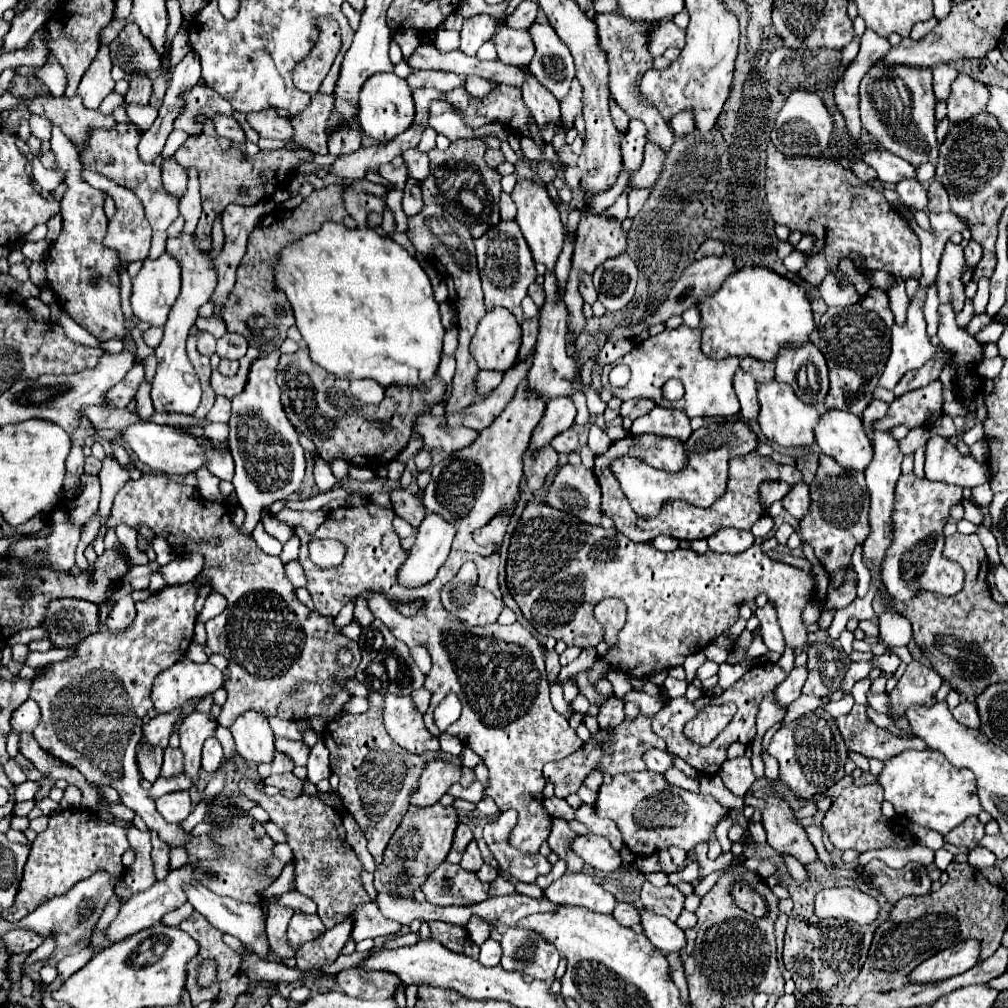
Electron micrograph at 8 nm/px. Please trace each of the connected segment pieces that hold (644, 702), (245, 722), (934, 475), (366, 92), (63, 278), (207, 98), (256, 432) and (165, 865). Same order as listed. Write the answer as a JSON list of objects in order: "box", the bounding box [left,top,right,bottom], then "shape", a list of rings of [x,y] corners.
[{"box":[624,691,667,716],"shape":[[[630,691],[624,698],[625,702],[633,701],[639,706],[643,715],[653,716],[657,713],[667,701],[662,696],[653,697],[644,692]]]},{"box":[229,711,275,763],"shape":[[[255,711],[243,713],[229,729],[233,733],[237,753],[247,761],[271,763],[275,755],[275,737],[267,719]]]},{"box":[925,435,987,487],"shape":[[[935,435],[925,443],[925,477],[929,481],[975,487],[987,481],[987,471],[977,459],[961,455],[949,439]]]},{"box":[359,73,415,141],"shape":[[[375,73],[367,83],[361,87],[359,95],[359,125],[361,131],[373,137],[375,141],[391,141],[407,127],[411,127],[415,119],[415,103],[413,103],[413,93],[411,87],[407,85],[405,79],[397,77],[395,73]]]},{"box":[45,127,125,341],"shape":[[[53,127],[51,151],[55,155],[55,171],[65,175],[67,191],[61,199],[63,229],[57,241],[51,245],[45,265],[47,283],[55,293],[59,305],[99,341],[119,339],[125,333],[125,315],[121,309],[121,277],[119,277],[119,251],[103,247],[107,235],[107,217],[103,213],[103,203],[107,193],[91,187],[81,179],[83,163],[71,141]]]},{"box":[173,87,233,136],"shape":[[[191,87],[189,91],[185,91],[183,101],[185,107],[181,107],[181,113],[177,115],[173,125],[189,136],[201,133],[201,125],[195,124],[197,115],[207,115],[209,119],[213,119],[213,115],[233,115],[229,101],[225,101],[217,91],[209,87]]]},{"box":[229,353,305,531],"shape":[[[277,353],[257,359],[251,365],[251,373],[247,379],[247,387],[241,395],[233,397],[233,409],[229,419],[229,441],[231,441],[231,455],[235,459],[235,477],[233,487],[241,507],[247,513],[243,523],[243,531],[253,531],[261,509],[269,507],[271,503],[293,495],[305,477],[305,457],[303,447],[297,441],[297,431],[289,423],[281,399],[279,399],[279,385],[275,381],[275,367],[277,367]]]},{"box":[151,833,169,879],"shape":[[[155,833],[151,835],[151,841],[153,841],[153,851],[151,851],[153,873],[155,873],[155,879],[163,879],[169,873],[169,847]]]}]

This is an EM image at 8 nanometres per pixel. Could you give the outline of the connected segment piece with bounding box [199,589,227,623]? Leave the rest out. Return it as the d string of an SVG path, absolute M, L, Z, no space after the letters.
M214 589L207 595L203 605L203 611L199 613L199 621L207 623L209 619L217 617L227 606L227 601L221 593L217 593Z

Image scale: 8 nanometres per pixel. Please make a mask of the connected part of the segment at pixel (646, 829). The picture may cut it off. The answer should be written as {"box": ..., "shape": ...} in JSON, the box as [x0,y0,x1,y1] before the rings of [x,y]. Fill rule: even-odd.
{"box":[595,771,729,857],"shape":[[[639,771],[615,775],[609,785],[603,783],[597,793],[595,813],[599,817],[615,821],[631,853],[635,857],[643,857],[665,851],[669,847],[689,851],[693,845],[707,841],[717,821],[729,811],[709,795],[685,791],[667,783],[661,775],[655,775],[651,771]]]}

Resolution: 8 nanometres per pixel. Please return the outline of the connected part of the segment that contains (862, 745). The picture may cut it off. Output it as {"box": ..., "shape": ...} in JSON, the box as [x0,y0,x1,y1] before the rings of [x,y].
{"box":[835,703,927,761],"shape":[[[855,703],[849,715],[835,719],[849,751],[885,761],[891,755],[905,751],[905,749],[927,749],[927,745],[919,737],[905,739],[905,737],[893,735],[887,729],[877,727],[867,717],[867,707],[869,705],[857,705]]]}

